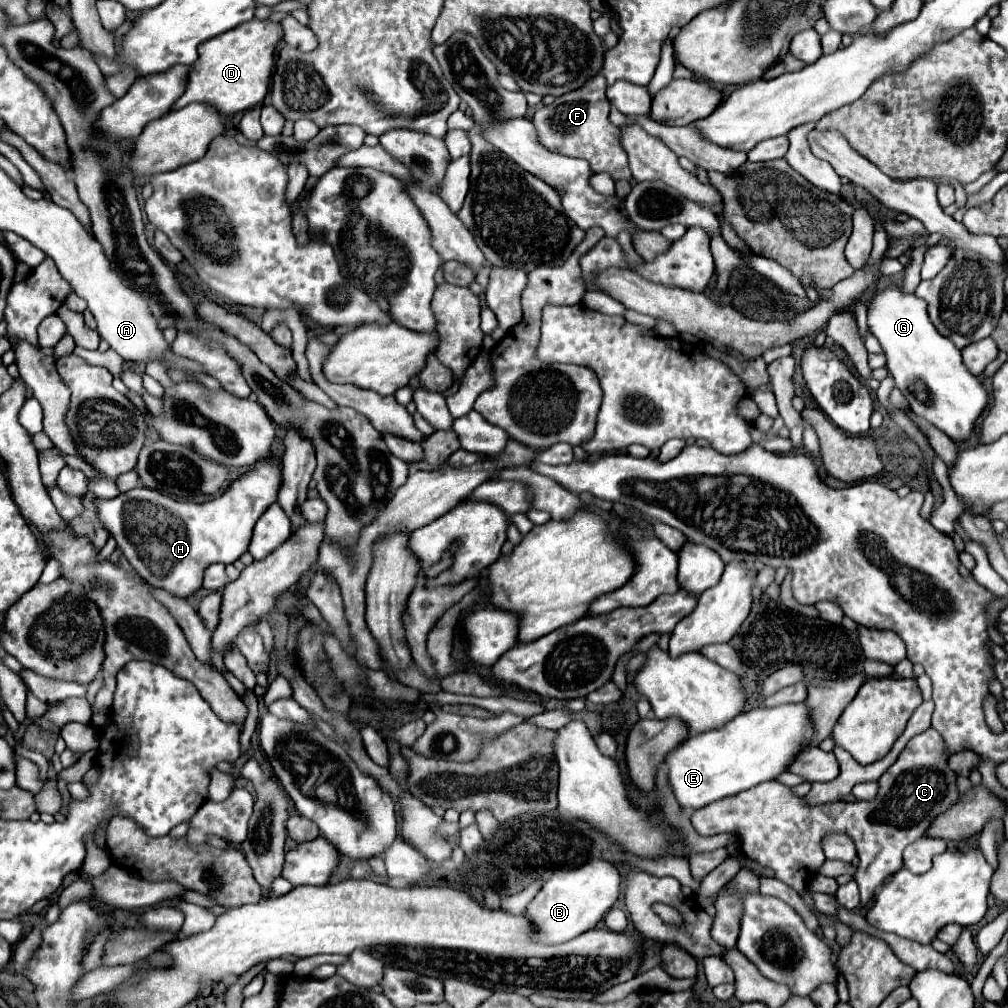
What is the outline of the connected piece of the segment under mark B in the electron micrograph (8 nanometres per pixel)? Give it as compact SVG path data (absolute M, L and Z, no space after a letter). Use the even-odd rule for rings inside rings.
M589 859L581 867L561 867L541 887L537 897L525 909L525 915L537 927L539 943L565 943L589 929L593 929L619 897L621 873L605 859Z

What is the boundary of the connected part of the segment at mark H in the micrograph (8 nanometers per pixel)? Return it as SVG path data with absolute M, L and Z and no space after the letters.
M269 457L261 459L261 463L255 463L255 467L247 473L243 473L237 481L231 483L231 487L221 495L207 503L189 503L189 501L175 501L159 491L151 491L147 487L135 487L127 493L121 493L113 499L101 499L93 497L93 505L97 507L97 515L105 529L113 535L117 541L117 547L123 551L127 561L133 565L133 569L153 587L161 587L173 595L189 597L197 589L201 589L203 571L211 563L233 563L237 561L249 547L251 531L257 523L257 519L263 515L263 511L277 501L277 491L281 487L281 469L279 463Z

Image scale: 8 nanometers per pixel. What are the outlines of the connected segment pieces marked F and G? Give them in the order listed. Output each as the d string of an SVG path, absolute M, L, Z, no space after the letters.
M599 73L595 79L587 81L581 89L565 93L557 97L551 105L541 107L535 117L533 125L537 129L539 143L553 153L561 153L567 157L579 157L589 161L593 173L607 171L615 181L617 179L631 179L631 171L627 165L627 153L621 147L621 129L609 121L609 101L605 97L607 81Z
M885 285L881 287L869 305L869 331L879 339L885 355L887 355L887 369L891 371L895 385L901 389L901 393L907 397L911 411L929 421L933 427L941 429L945 435L949 435L955 441L967 441L975 431L975 421L981 417L989 403L989 393L983 387L983 383L969 373L969 369L963 365L961 351L943 335L937 333L933 323L927 315L927 303L923 299L917 299L915 295L905 295L901 287Z

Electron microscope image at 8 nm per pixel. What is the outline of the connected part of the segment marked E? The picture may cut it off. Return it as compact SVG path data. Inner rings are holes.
M789 703L789 705L777 705L777 707L757 707L747 713L737 715L729 723L725 723L719 729L705 731L701 735L693 735L687 741L681 743L675 751L671 751L665 759L669 767L669 781L673 787L673 793L681 807L689 809L701 809L717 799L737 795L741 791L747 791L755 787L757 783L771 781L783 771L789 769L789 765L811 747L813 741L813 723L809 719L809 707L807 703Z

